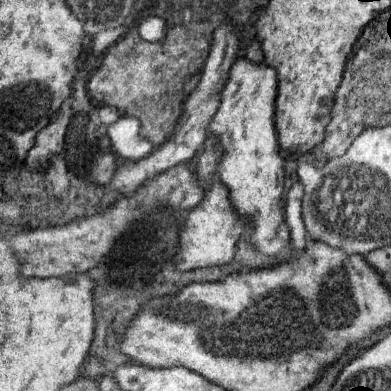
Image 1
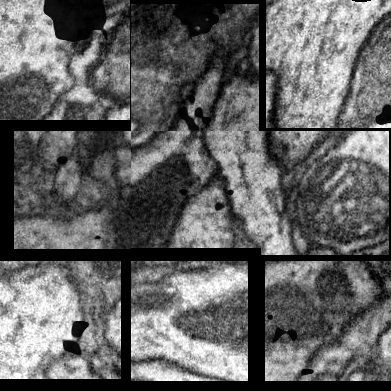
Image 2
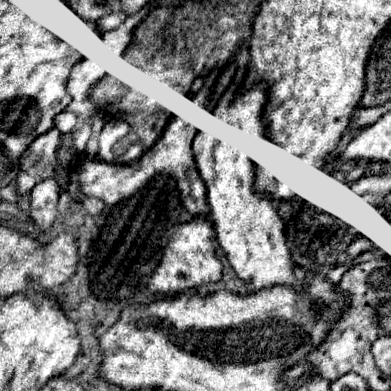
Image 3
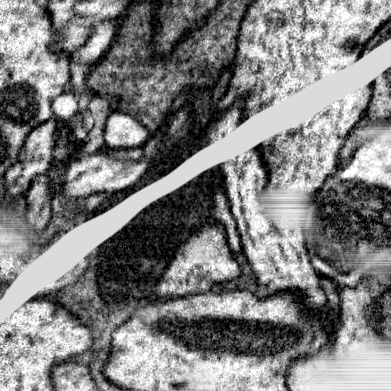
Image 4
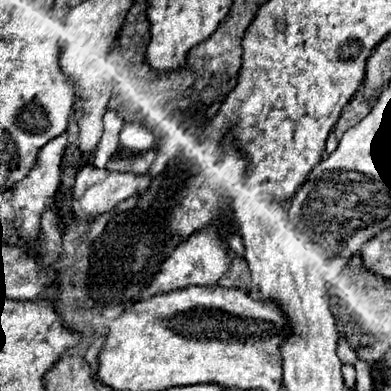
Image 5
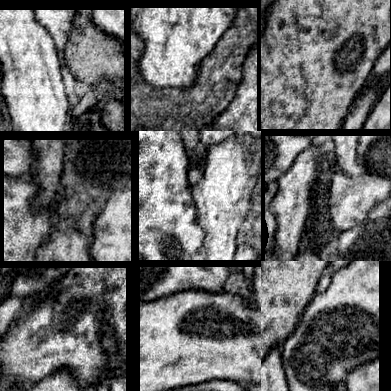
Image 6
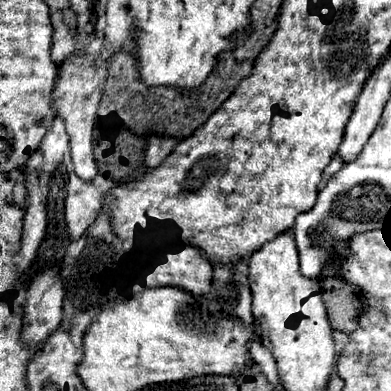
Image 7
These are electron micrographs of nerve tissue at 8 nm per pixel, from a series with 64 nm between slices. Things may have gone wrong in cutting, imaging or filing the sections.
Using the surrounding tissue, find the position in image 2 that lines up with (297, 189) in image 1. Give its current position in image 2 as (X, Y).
(294, 183)

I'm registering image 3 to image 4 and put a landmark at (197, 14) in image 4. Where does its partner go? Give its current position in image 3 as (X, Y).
(210, 15)

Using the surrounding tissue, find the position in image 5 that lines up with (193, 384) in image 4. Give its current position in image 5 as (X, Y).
(189, 377)

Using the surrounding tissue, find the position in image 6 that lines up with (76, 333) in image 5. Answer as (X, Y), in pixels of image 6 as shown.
(74, 208)

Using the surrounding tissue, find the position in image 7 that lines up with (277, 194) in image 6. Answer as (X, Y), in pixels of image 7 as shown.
(19, 192)

